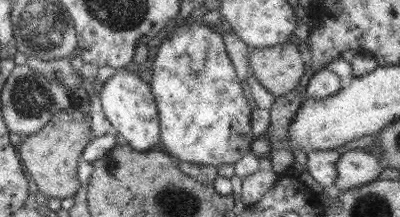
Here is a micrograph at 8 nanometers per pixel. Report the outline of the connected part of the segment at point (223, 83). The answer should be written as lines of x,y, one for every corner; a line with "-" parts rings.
192,22
171,32
159,45
156,58
151,64
151,88
160,120
160,147
175,160
220,166
234,164
248,154
253,143
251,113
241,87
241,80
228,57
221,34
206,23

